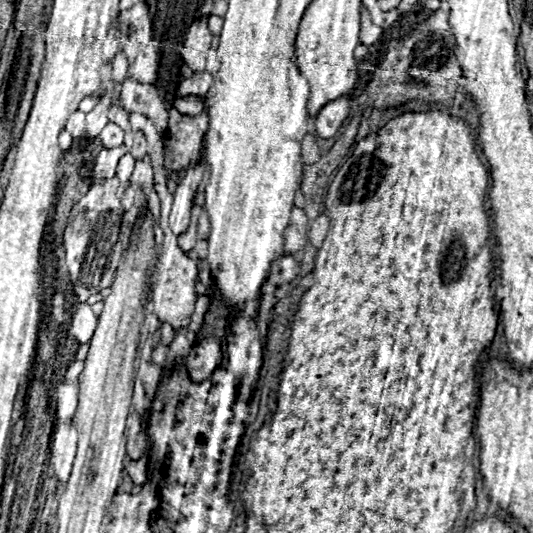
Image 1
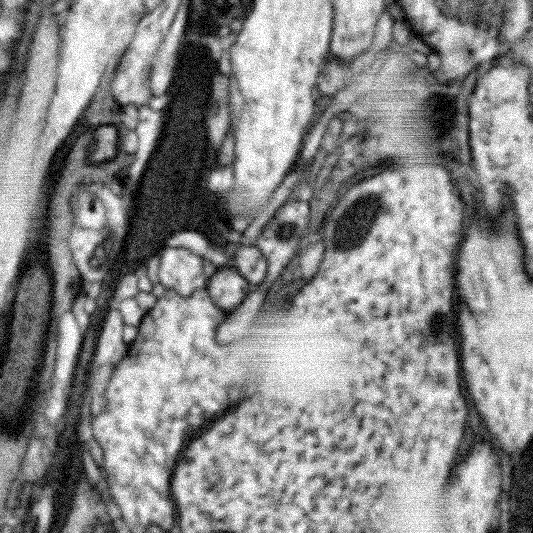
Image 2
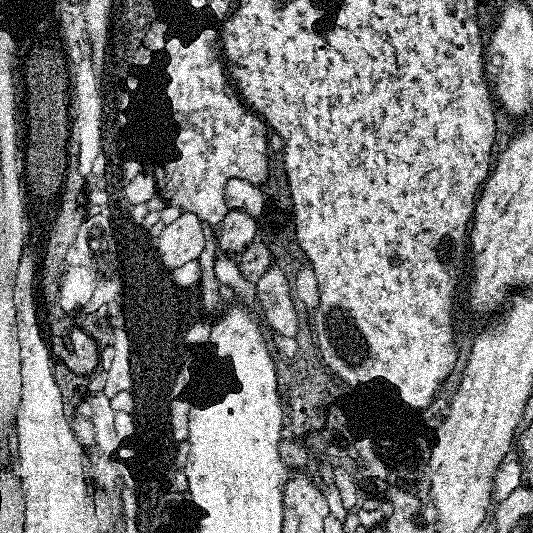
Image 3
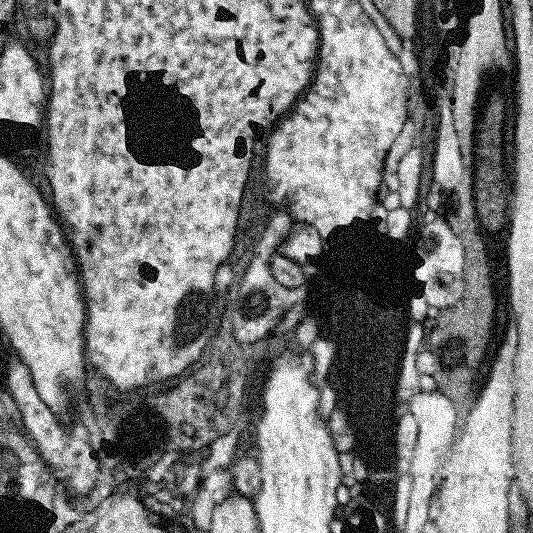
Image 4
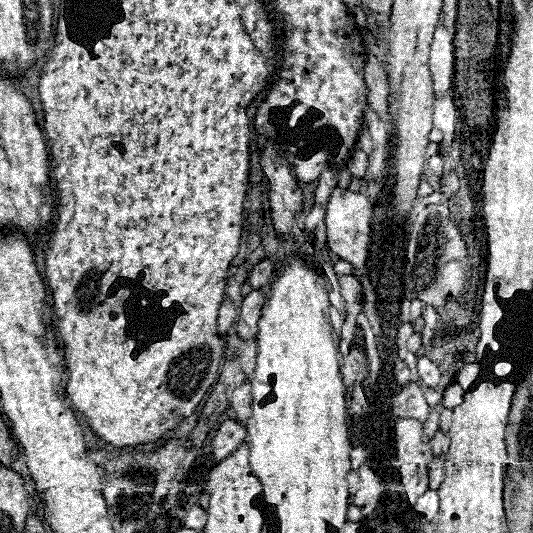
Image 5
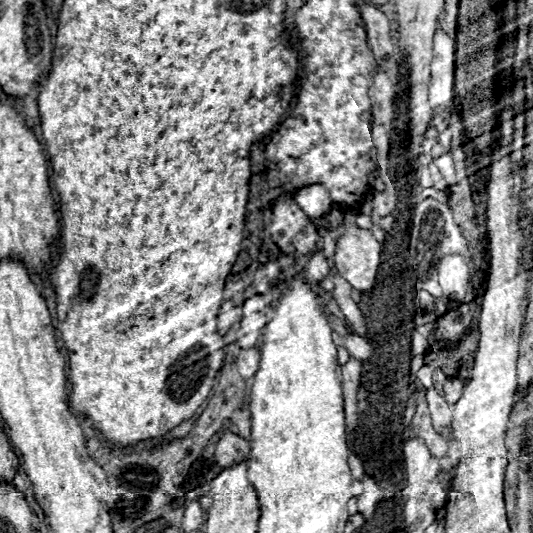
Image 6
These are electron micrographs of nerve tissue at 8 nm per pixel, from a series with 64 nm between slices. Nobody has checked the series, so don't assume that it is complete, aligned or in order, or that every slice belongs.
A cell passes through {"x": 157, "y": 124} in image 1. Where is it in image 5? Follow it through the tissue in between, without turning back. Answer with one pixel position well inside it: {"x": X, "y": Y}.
{"x": 408, "y": 405}

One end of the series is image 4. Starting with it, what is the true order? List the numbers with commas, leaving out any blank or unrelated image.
4, 2, 3, 6, 5, 1

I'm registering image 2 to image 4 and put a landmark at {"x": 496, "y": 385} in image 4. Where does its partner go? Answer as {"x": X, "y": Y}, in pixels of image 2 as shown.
{"x": 66, "y": 104}

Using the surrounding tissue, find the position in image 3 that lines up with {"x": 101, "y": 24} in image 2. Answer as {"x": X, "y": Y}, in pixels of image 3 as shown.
{"x": 54, "y": 470}

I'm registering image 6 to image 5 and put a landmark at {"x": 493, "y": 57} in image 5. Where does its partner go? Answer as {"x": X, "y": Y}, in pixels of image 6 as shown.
{"x": 494, "y": 51}

